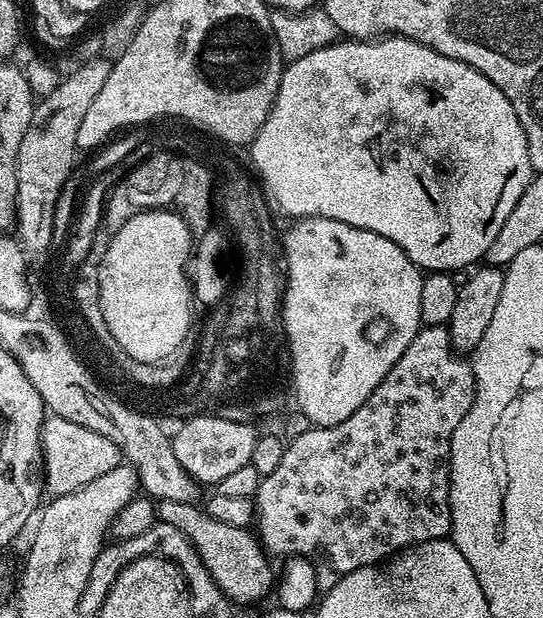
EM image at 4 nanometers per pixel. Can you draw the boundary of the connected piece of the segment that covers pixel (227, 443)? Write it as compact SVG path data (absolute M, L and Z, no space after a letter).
M195 415L187 418L185 424L172 437L174 455L178 455L178 463L201 486L219 486L226 475L238 471L238 467L249 464L254 455L254 443L258 436L258 430L248 425L247 420L231 422L221 415Z

